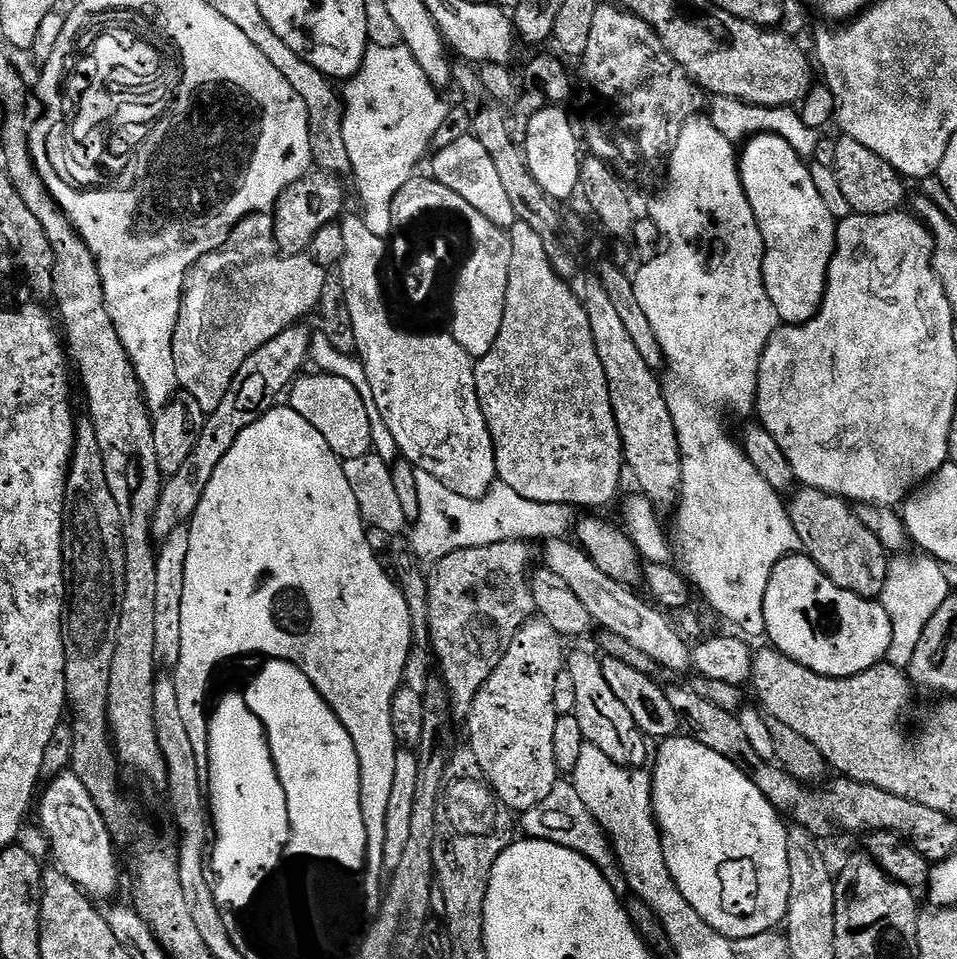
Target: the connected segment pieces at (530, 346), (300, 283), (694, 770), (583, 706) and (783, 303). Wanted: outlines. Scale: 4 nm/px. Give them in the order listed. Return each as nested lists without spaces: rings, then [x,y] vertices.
[[[521,220],[516,221],[516,225],[508,232],[508,240],[512,244],[512,253],[510,254],[510,282],[506,290],[506,310],[502,318],[502,330],[498,330],[498,338],[494,342],[494,346],[490,350],[490,354],[479,357],[475,361],[474,367],[476,370],[476,386],[480,389],[478,394],[478,402],[482,406],[482,414],[486,418],[486,426],[490,430],[490,438],[494,442],[494,454],[496,455],[496,474],[499,483],[510,486],[510,490],[522,494],[522,498],[530,498],[530,502],[546,502],[547,504],[571,504],[573,509],[580,510],[580,508],[592,508],[588,510],[600,510],[603,504],[608,504],[616,496],[616,491],[620,488],[620,479],[626,476],[626,465],[624,462],[624,447],[622,446],[622,438],[618,430],[618,422],[614,418],[614,406],[610,402],[610,386],[606,382],[606,370],[602,370],[602,358],[598,358],[598,346],[594,346],[594,334],[590,328],[590,318],[584,309],[584,301],[579,295],[572,293],[573,285],[567,280],[563,280],[560,275],[554,270],[554,266],[550,262],[550,258],[546,254],[546,246],[542,242],[542,238],[535,232],[531,226],[526,226],[526,222]]]
[[[253,212],[245,220],[239,220],[220,247],[197,260],[185,275],[180,313],[172,335],[174,370],[177,385],[197,400],[205,414],[218,410],[218,402],[226,398],[234,374],[238,374],[242,362],[246,362],[254,350],[278,338],[278,334],[296,319],[304,320],[310,312],[317,311],[326,274],[310,274],[310,266],[309,255],[280,251],[276,245],[276,221],[268,212]]]
[[[677,734],[663,741],[659,748],[660,753],[657,756],[655,753],[654,756],[656,769],[651,769],[650,772],[652,809],[656,812],[656,825],[660,828],[660,841],[666,858],[666,866],[670,870],[670,878],[674,878],[678,890],[682,890],[682,898],[686,898],[686,902],[690,902],[690,906],[694,906],[694,910],[698,910],[698,918],[702,918],[702,922],[706,922],[706,926],[718,930],[718,934],[728,936],[732,940],[754,938],[758,934],[771,932],[777,926],[783,925],[788,915],[788,903],[790,902],[790,862],[786,854],[788,828],[781,813],[777,812],[776,807],[762,794],[762,790],[758,790],[758,786],[754,786],[754,782],[750,782],[750,778],[746,778],[746,774],[742,774],[742,770],[738,770],[738,766],[734,766],[734,762],[726,762],[726,758],[722,758],[722,754],[714,754],[714,750],[702,746],[702,742],[692,739],[691,736]]]
[[[576,652],[573,656],[571,653],[566,660],[566,670],[574,681],[574,695],[578,698],[574,714],[578,718],[578,726],[582,726],[585,741],[598,746],[598,750],[602,750],[602,754],[615,764],[633,770],[643,769],[644,763],[650,760],[649,741],[643,732],[636,729],[634,718],[630,718],[626,706],[618,702],[614,690],[610,690],[610,682],[606,682],[606,674],[602,674],[601,661],[595,660],[588,652]]]
[[[774,134],[753,136],[743,145],[739,153],[740,177],[746,190],[746,198],[754,210],[754,218],[758,222],[758,230],[764,243],[764,285],[766,294],[770,294],[770,302],[774,302],[777,317],[785,325],[804,324],[813,320],[820,312],[824,301],[824,292],[828,288],[828,271],[832,255],[836,252],[837,220],[826,210],[826,202],[822,202],[818,190],[814,187],[811,167],[806,160],[795,152],[794,146],[786,142],[786,138],[778,138]]]

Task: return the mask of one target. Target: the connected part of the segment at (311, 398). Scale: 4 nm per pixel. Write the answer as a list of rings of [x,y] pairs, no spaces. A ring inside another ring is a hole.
[[[304,374],[293,380],[286,396],[287,403],[295,412],[302,414],[302,418],[306,418],[306,422],[310,422],[310,426],[322,434],[322,438],[326,438],[330,450],[334,450],[341,461],[369,455],[373,451],[371,426],[362,394],[344,378],[315,375]]]

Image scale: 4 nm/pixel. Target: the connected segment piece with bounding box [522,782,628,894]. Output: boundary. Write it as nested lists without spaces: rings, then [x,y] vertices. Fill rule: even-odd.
[[[557,782],[554,790],[550,790],[550,794],[546,794],[546,798],[538,802],[538,806],[523,813],[522,820],[525,837],[561,844],[582,854],[590,862],[594,862],[594,866],[598,866],[598,870],[604,875],[606,882],[610,882],[615,892],[618,894],[628,892],[628,882],[624,878],[624,871],[620,869],[620,861],[612,849],[611,840],[594,818],[594,814],[586,810],[586,802],[578,798],[578,790],[570,782]]]

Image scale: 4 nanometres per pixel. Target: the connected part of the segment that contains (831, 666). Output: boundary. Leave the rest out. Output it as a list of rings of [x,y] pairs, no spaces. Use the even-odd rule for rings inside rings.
[[[803,554],[782,558],[774,566],[774,574],[770,574],[770,582],[766,586],[764,617],[764,631],[767,639],[772,639],[769,640],[771,647],[823,676],[833,676],[839,680],[857,676],[881,663],[890,650],[890,614],[886,614],[879,599],[868,600],[850,590],[842,590],[809,556]]]

